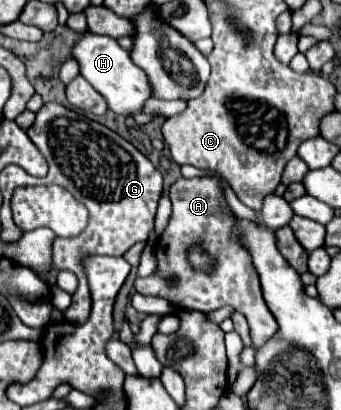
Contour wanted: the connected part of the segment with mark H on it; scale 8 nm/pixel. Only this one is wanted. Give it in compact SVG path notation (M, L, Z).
M84 31L80 39L72 45L72 57L80 65L80 75L106 99L108 109L112 109L118 115L130 115L138 113L148 97L152 97L152 91L148 87L146 73L136 67L130 59L130 53L118 45L114 37L98 35L94 31Z

